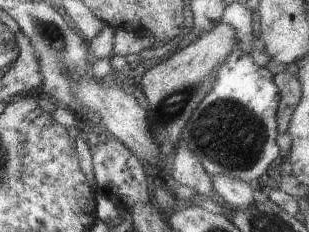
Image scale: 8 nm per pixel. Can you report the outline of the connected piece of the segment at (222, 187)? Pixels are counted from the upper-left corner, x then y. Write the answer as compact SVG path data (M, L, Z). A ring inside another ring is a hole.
M214 175L211 177L211 183L215 193L229 210L245 209L258 200L258 194L243 180Z

